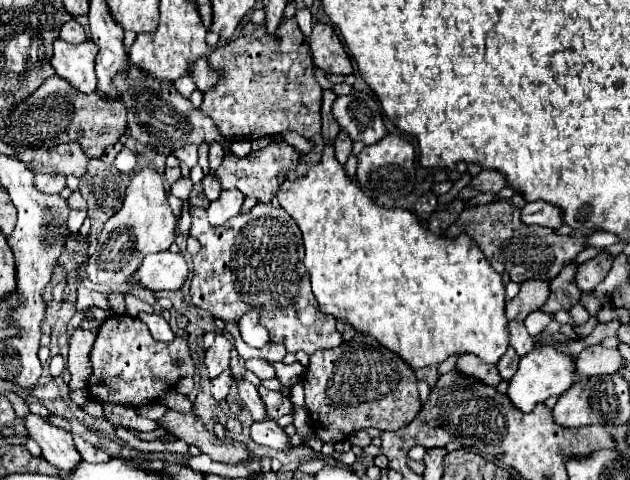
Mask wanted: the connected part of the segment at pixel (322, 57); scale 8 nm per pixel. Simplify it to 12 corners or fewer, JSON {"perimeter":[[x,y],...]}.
{"perimeter":[[316,23],[308,41],[316,67],[352,73],[350,55],[330,25]]}

